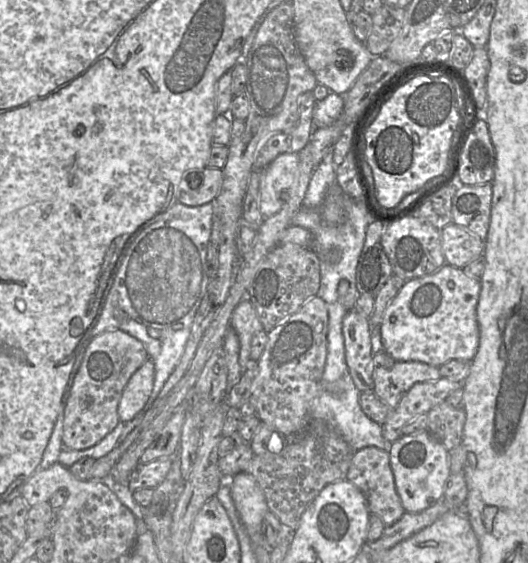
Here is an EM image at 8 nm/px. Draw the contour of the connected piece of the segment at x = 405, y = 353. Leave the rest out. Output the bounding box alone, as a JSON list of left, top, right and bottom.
[380,263,480,368]

